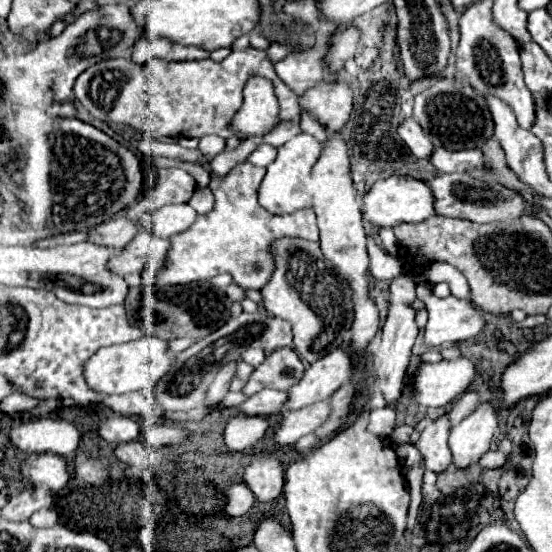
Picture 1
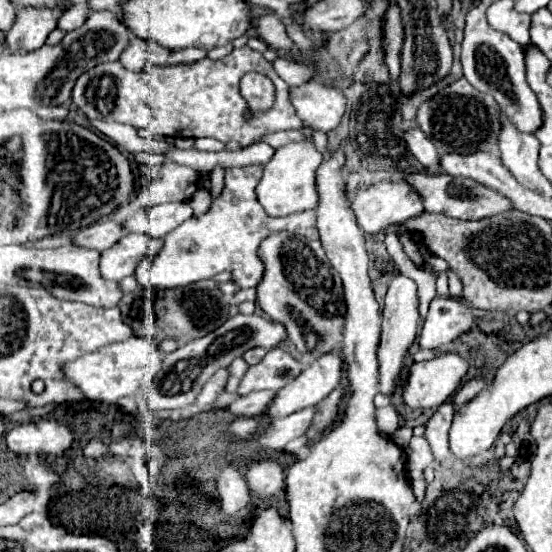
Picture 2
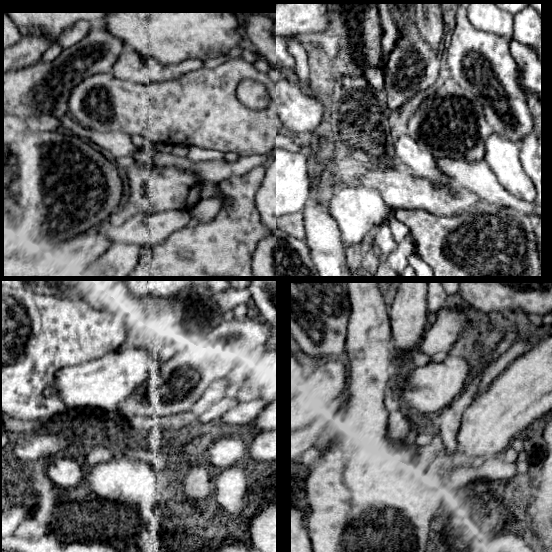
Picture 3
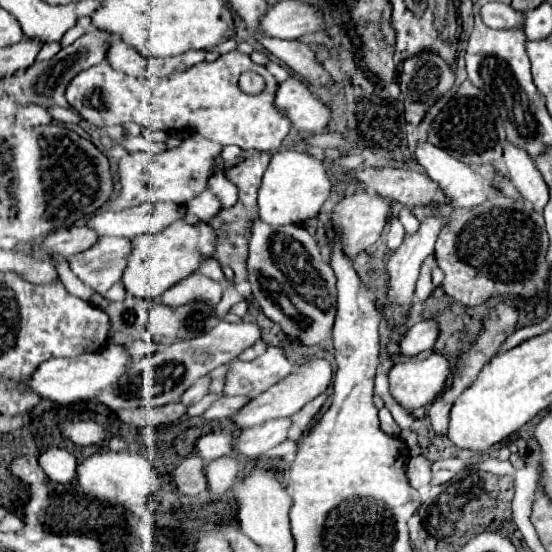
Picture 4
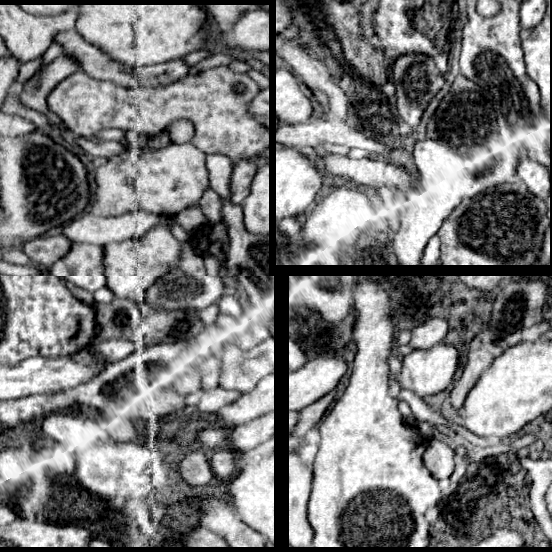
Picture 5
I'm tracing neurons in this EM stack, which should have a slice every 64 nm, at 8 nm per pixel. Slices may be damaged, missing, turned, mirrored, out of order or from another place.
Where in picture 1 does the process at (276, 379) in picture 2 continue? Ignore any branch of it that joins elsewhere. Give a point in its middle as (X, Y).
(282, 370)

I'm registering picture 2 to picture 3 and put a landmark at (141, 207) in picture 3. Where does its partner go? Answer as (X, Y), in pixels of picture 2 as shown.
(142, 198)

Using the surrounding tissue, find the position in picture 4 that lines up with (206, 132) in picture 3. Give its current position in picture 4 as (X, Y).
(207, 123)

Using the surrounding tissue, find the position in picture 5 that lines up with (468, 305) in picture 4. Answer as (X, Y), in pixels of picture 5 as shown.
(486, 296)

